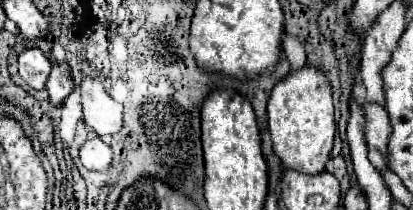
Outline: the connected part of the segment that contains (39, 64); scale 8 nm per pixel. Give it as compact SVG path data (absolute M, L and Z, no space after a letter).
M28 48L18 56L18 66L20 66L20 76L22 80L34 88L34 90L44 90L48 74L52 70L52 64L48 56L40 48Z

